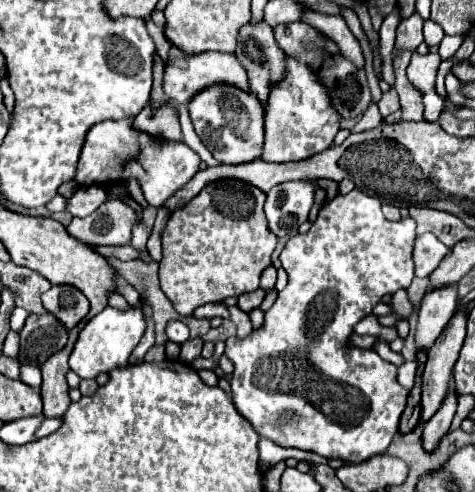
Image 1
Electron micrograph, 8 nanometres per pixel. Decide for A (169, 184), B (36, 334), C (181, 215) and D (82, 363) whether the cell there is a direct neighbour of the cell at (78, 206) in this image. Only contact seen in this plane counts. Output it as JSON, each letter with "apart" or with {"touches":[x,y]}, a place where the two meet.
{"A":{"touches":[92,185]},"B":"apart","C":"apart","D":"apart"}

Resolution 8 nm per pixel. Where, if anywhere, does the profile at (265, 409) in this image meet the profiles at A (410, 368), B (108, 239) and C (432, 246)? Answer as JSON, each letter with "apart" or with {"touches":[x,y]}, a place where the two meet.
{"A":{"touches":[399,382]},"B":"apart","C":{"touches":[412,255]}}

